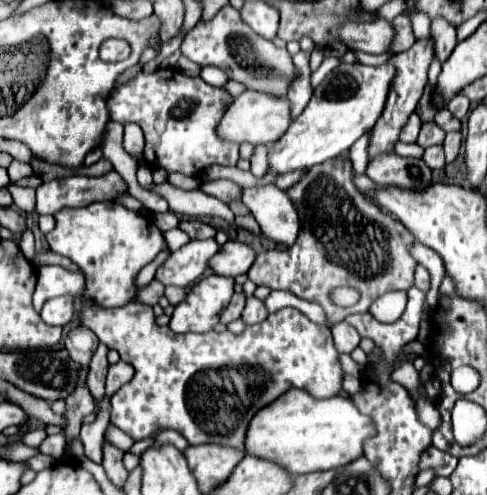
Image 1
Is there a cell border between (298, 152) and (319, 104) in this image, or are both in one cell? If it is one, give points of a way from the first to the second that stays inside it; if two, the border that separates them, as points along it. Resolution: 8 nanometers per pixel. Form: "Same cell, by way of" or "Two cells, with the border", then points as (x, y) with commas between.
Same cell, by way of (312, 128)

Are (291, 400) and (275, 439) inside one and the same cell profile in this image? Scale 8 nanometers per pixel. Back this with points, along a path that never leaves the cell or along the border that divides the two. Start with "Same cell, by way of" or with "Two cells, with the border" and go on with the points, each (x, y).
Same cell, by way of (279, 428)

